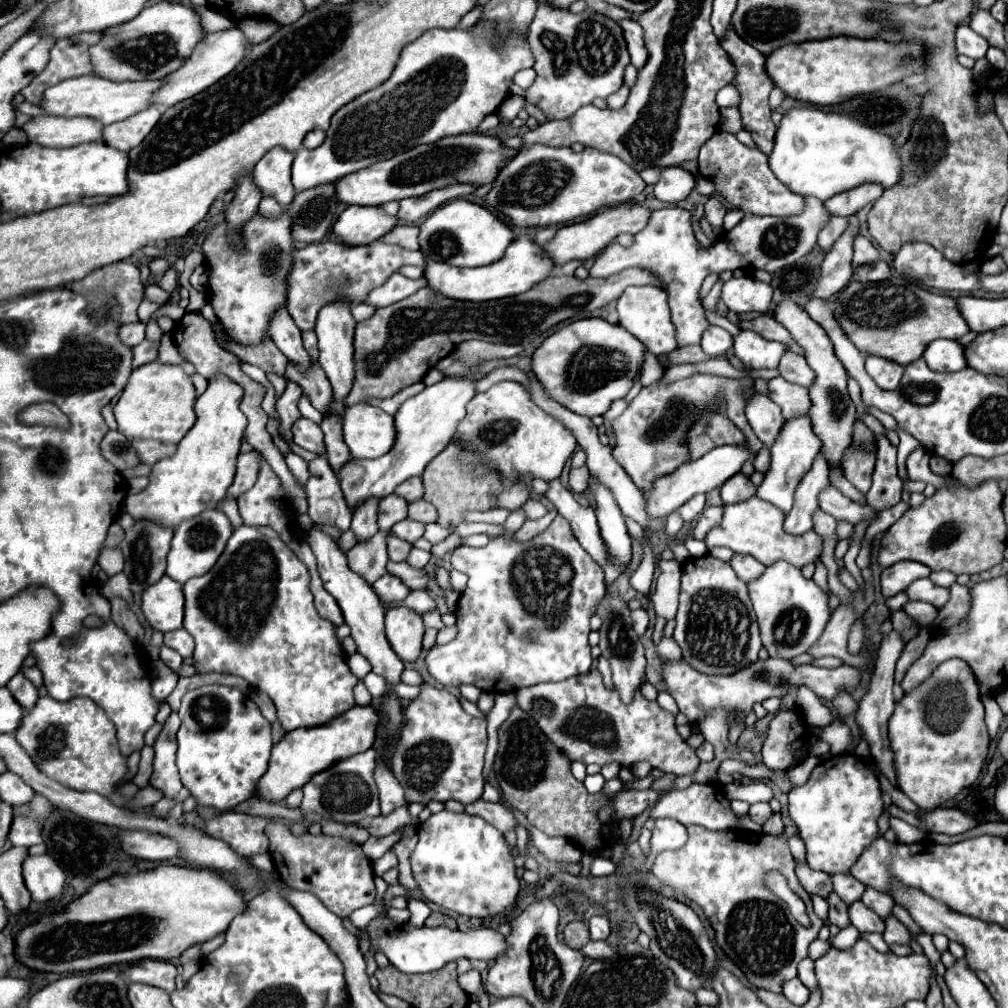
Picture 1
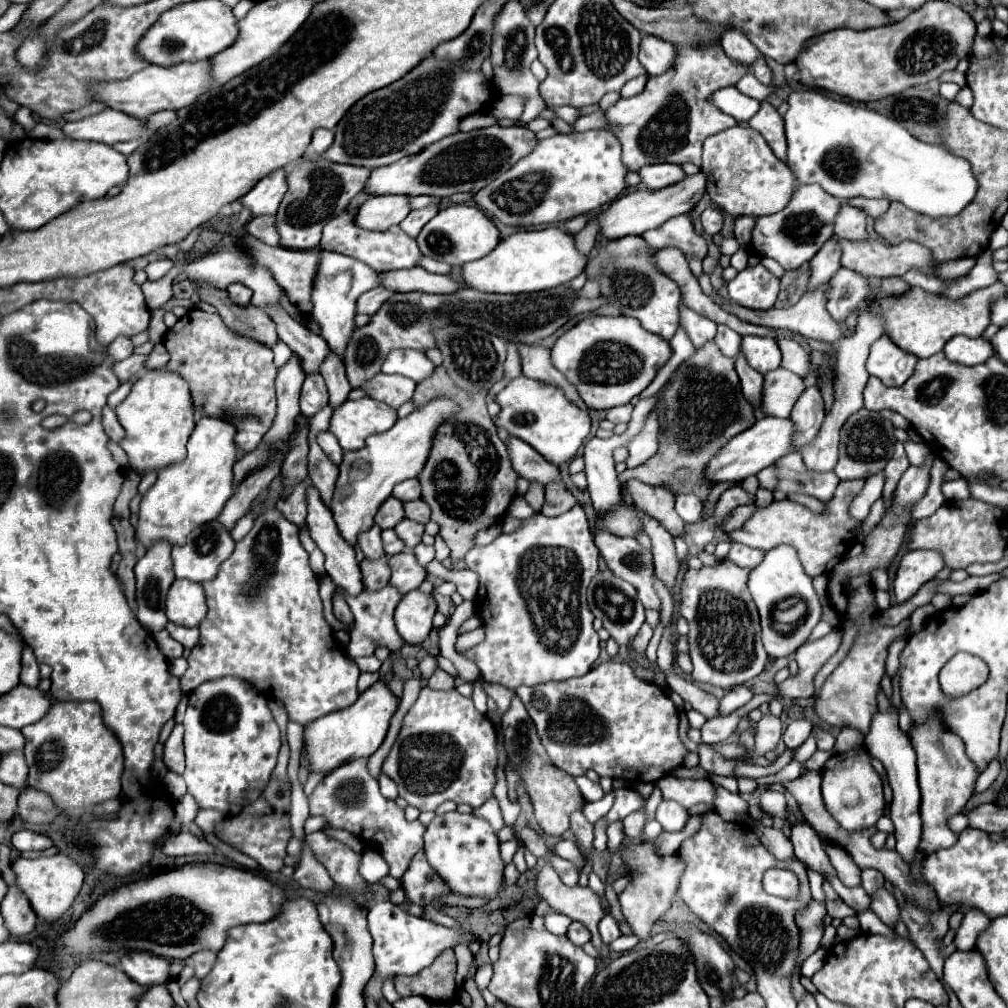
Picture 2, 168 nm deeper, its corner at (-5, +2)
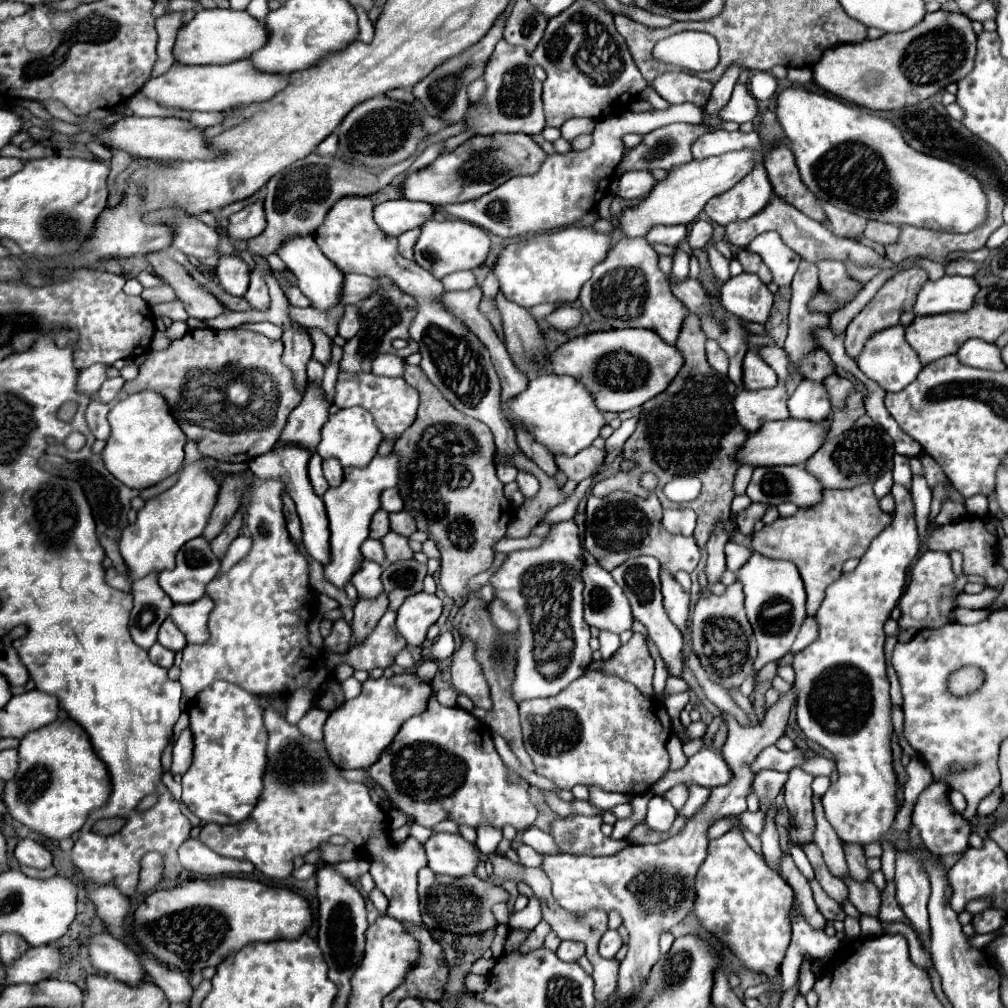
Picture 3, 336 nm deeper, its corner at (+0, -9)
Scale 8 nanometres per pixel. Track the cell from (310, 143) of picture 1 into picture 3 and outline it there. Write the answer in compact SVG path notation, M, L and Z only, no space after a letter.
M332 132L332 134L316 148L316 152L318 152L320 156L334 156L336 150L338 150L338 134L336 134L336 132Z

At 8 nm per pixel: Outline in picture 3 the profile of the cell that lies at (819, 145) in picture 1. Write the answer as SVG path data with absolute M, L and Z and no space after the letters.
M790 86L786 90L782 90L776 98L776 114L778 114L778 120L786 132L786 138L790 142L790 150L794 152L796 156L796 162L798 162L798 168L800 168L800 176L802 176L802 182L820 198L820 200L826 200L826 202L832 202L834 206L842 208L842 210L848 210L848 212L854 212L866 220L878 220L878 222L886 222L886 224L896 224L896 226L920 226L920 228L930 228L930 230L942 230L942 232L972 232L980 226L986 224L988 220L988 198L984 194L984 188L982 184L970 176L968 172L964 172L962 168L958 168L956 164L948 162L948 160L936 160L934 156L928 156L928 154L922 154L922 152L916 152L912 146L908 146L904 142L904 138L900 136L900 130L886 118L880 118L880 116L874 116L874 114L866 114L862 112L858 106L852 106L848 102L842 102L840 98L836 96L828 96L828 94L822 94L822 92L810 92L806 88L800 88L800 86Z

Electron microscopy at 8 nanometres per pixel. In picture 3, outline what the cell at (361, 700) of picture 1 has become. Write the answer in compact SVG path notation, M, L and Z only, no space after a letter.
M352 676L342 682L342 692L344 692L344 698L346 698L346 700L356 698L356 696L360 694L360 690L362 690L362 684L360 684L356 678L352 678Z

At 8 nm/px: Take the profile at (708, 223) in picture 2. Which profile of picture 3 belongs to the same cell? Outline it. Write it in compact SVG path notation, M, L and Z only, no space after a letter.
M696 220L690 234L688 234L688 244L690 248L704 248L712 236L712 224L704 220Z

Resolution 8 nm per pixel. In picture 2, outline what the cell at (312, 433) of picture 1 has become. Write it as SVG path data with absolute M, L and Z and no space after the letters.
M321 431L317 435L317 443L321 445L321 449L327 453L327 457L333 461L333 463L341 463L341 457L343 457L343 449L341 445L337 443L337 439L329 433L329 431Z

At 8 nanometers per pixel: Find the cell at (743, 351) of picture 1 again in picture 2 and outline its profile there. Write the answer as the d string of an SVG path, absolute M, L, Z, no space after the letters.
M745 335L741 341L741 351L745 353L747 363L759 373L769 373L781 365L781 351L773 337Z

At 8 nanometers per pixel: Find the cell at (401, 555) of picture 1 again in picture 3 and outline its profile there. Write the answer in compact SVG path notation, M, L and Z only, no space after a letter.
M368 538L364 544L362 544L362 556L364 558L368 558L368 560L372 560L372 562L378 562L380 566L386 566L384 564L384 550L382 550L382 542L380 540L372 540L372 538Z

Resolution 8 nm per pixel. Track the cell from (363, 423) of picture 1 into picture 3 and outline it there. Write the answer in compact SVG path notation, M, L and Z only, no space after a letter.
M360 406L344 408L330 416L330 420L322 428L322 440L316 446L316 454L326 458L336 458L344 468L346 466L366 466L374 456L382 442L382 432L378 430L372 414Z

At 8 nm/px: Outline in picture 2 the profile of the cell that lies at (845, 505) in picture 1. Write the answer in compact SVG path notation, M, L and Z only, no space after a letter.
M789 453L777 459L773 465L765 467L757 473L761 487L769 491L783 491L783 493L805 493L813 495L819 501L827 503L833 499L837 489L837 475L829 473L811 473L805 469L799 453Z

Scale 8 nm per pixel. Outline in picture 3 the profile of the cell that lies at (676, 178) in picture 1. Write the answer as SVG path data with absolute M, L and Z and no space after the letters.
M642 170L636 172L624 172L618 178L618 196L626 198L626 200L640 200L644 196L648 196L648 192L654 188L656 180Z

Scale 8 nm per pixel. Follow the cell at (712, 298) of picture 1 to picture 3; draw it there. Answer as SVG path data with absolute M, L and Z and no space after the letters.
M708 246L708 258L710 258L710 266L714 270L714 276L718 282L726 282L730 278L730 272L728 272L728 264L730 260L724 258L714 246Z

